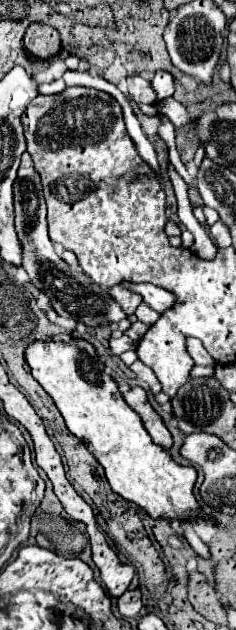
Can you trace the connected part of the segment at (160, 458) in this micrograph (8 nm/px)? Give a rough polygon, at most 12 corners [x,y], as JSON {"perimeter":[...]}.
{"perimeter":[[34,341],[32,377],[118,495],[204,515],[88,341]]}

